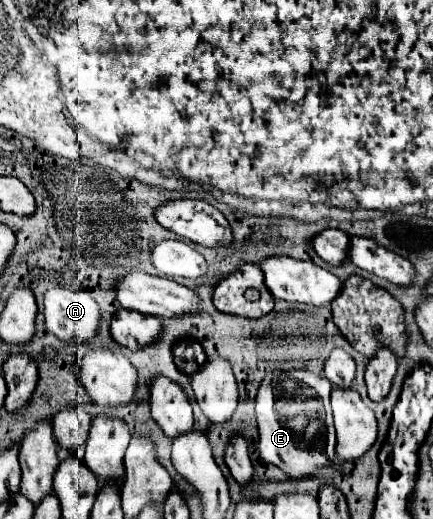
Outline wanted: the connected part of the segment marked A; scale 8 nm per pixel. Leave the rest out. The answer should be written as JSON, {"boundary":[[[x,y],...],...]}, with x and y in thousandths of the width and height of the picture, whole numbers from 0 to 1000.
{"boundary":[[[122,553],[104,565],[104,622],[113,642],[178,665],[219,645],[229,588],[201,561]]]}

